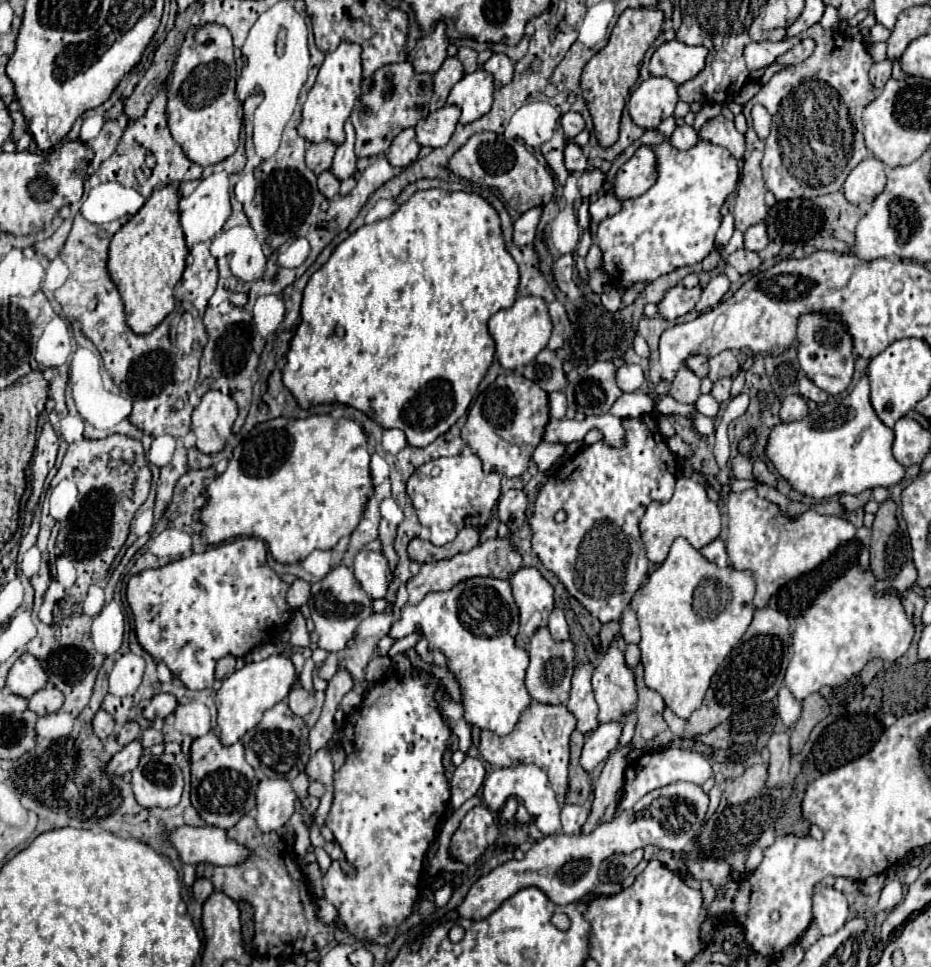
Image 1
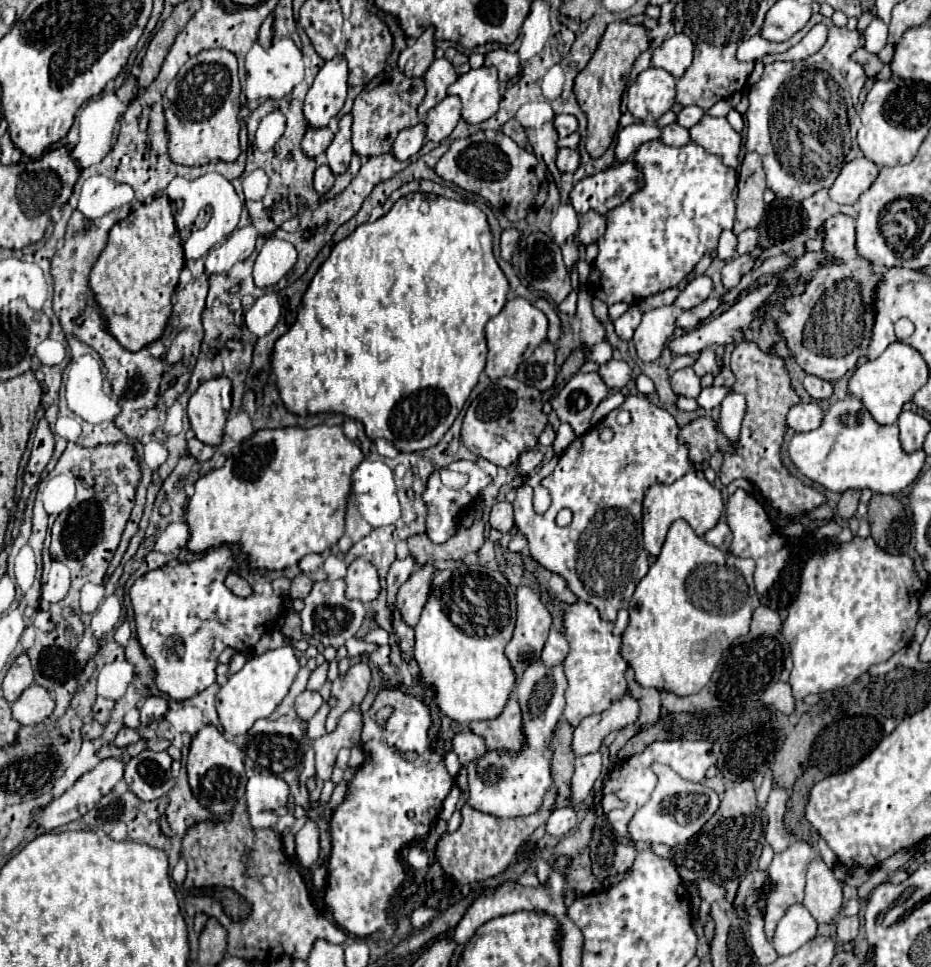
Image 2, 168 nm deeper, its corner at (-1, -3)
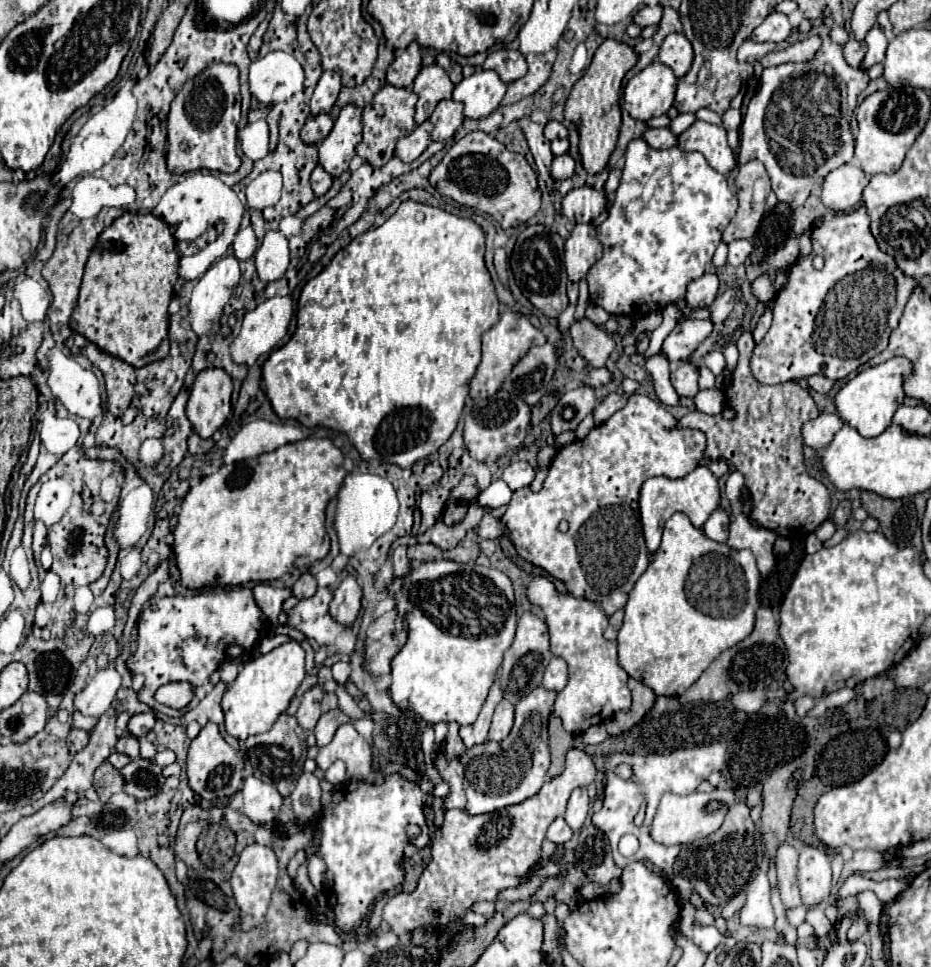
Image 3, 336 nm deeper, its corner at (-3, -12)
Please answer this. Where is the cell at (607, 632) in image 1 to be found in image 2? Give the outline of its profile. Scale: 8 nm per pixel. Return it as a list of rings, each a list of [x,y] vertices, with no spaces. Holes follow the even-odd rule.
[[[573,602],[561,610],[565,638],[569,640],[569,654],[563,662],[563,670],[567,676],[567,690],[565,690],[565,710],[563,716],[571,726],[577,726],[583,718],[591,714],[605,712],[615,700],[621,700],[627,694],[625,670],[627,662],[623,662],[619,654],[619,636],[613,636],[611,626],[599,616],[597,608],[587,602]]]

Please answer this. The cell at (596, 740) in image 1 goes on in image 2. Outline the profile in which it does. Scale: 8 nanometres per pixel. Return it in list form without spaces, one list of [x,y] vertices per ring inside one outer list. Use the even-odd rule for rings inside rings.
[[[599,752],[575,758],[575,772],[573,772],[571,796],[569,796],[575,806],[587,800],[599,774],[601,774],[601,754]]]

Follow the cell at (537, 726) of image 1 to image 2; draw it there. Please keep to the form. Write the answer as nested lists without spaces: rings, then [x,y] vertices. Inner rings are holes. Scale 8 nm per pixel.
[[[511,696],[503,712],[493,720],[481,720],[469,724],[475,734],[483,734],[489,750],[509,750],[515,752],[523,744],[521,734],[521,710],[515,696]]]

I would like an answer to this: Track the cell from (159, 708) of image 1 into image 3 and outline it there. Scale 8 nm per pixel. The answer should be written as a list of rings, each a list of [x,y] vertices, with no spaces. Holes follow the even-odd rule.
[[[139,713],[139,715],[133,715],[133,717],[131,717],[127,729],[129,729],[129,733],[135,735],[135,737],[145,737],[145,735],[153,729],[155,721],[157,721],[157,719],[155,719],[153,713]]]

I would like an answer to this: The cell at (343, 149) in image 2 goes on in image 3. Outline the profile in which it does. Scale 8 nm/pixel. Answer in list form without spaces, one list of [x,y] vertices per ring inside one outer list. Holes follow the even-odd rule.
[[[347,105],[339,113],[339,117],[333,125],[333,131],[329,133],[329,137],[319,147],[319,163],[325,167],[325,171],[331,177],[339,177],[343,171],[349,169],[349,161],[355,157],[355,145],[359,141],[361,141],[361,109]]]

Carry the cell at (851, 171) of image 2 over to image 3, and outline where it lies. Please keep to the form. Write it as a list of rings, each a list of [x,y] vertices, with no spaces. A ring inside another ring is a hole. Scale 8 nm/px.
[[[843,165],[831,171],[823,181],[821,201],[833,211],[851,211],[861,203],[861,193],[869,175],[857,165]]]

